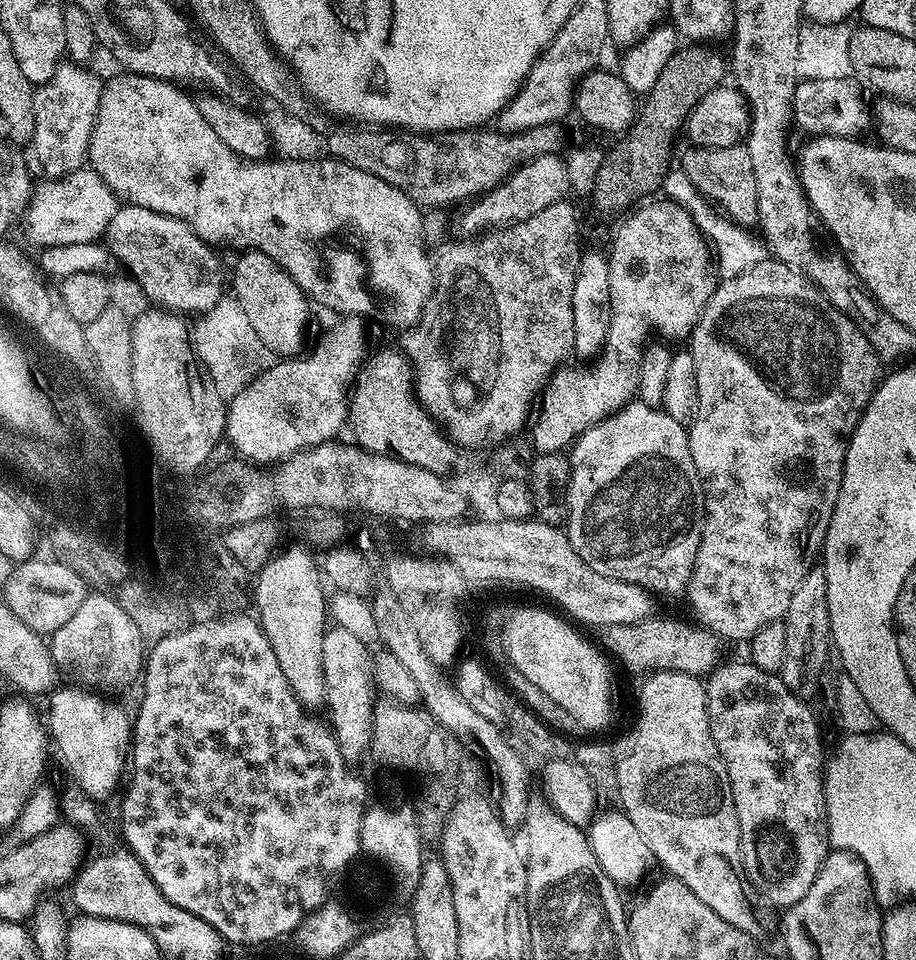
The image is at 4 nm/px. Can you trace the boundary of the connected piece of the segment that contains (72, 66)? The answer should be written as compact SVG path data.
M64 62L54 75L33 91L32 152L48 178L59 178L85 167L104 84L83 63Z

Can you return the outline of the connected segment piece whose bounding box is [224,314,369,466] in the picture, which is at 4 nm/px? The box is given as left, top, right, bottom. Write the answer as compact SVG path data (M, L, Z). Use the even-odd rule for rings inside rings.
M344 314L320 336L320 341L307 354L299 358L277 359L262 375L254 377L241 392L227 401L228 421L224 423L226 440L229 440L245 461L256 466L275 466L294 454L319 444L337 439L348 424L350 389L361 375L368 352L368 328L365 317Z

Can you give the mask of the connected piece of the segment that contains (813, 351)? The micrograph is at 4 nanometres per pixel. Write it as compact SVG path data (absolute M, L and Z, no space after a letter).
M775 258L758 262L758 266L750 266L750 270L742 270L742 274L729 280L721 279L717 283L706 310L691 334L690 351L694 366L698 369L700 397L698 414L688 428L688 441L690 455L694 457L694 470L698 470L700 486L704 490L704 528L700 532L700 545L686 597L688 596L688 604L696 615L694 620L697 625L715 632L725 641L747 642L753 634L762 630L762 626L783 618L790 606L790 598L794 598L794 590L798 590L802 578L806 578L821 555L826 530L830 526L830 518L834 514L842 486L848 443L852 440L864 409L868 407L872 395L880 385L882 362L878 354L874 354L870 342L866 342L866 334L858 330L853 320L839 312L801 272Z

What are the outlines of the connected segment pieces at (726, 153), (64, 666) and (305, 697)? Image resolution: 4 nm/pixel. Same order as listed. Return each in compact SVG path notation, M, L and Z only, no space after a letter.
M743 143L732 148L698 148L688 146L684 157L679 157L679 167L690 178L701 197L709 196L722 204L727 215L741 226L752 226L758 220L758 190L754 186L754 166L750 166L750 154Z
M85 595L82 606L74 610L68 621L62 626L58 626L56 632L50 636L50 655L56 664L57 673L69 676L73 685L81 689L91 690L96 694L112 694L110 692L120 692L123 688L128 688L132 683L141 679L146 663L146 647L139 636L138 628L130 620L130 616L122 607L115 604L113 597Z
M298 548L279 551L254 577L254 604L256 600L260 610L259 628L270 642L278 666L282 666L282 674L286 674L286 682L290 682L290 690L294 690L298 702L308 710L325 707L322 642L326 631L326 594L324 596L320 580L322 572L318 560Z

